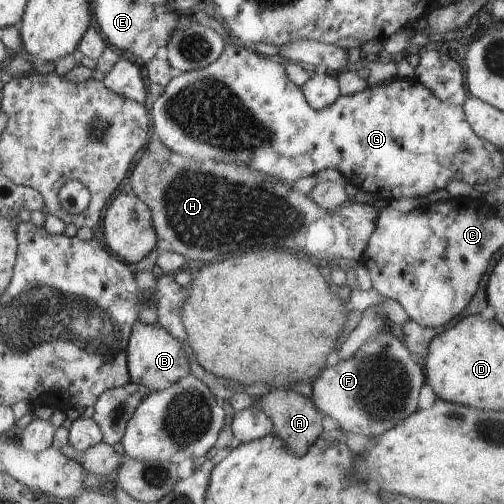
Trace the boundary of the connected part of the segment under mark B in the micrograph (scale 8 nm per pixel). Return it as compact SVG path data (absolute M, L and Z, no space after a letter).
M137 320L132 327L127 344L127 369L132 383L138 383L151 391L162 390L176 384L191 372L182 336L173 337L159 323L143 323Z

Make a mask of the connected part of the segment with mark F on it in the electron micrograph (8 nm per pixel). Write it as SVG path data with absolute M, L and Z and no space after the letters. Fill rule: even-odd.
M384 328L370 341L362 346L346 360L334 361L319 372L320 375L312 380L312 402L325 416L330 416L338 422L338 426L346 433L363 434L367 437L377 437L383 432L394 428L407 416L418 409L418 394L425 384L426 377L418 363L412 359L410 350L394 334Z

